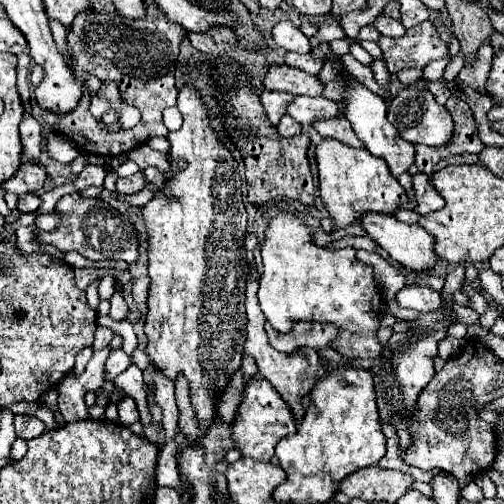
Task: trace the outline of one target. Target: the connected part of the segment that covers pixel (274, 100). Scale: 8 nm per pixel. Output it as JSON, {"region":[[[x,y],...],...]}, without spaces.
{"region":[[[263,91],[261,93],[261,103],[267,111],[267,117],[273,125],[279,123],[279,119],[287,113],[287,105],[293,101],[295,97],[291,93],[281,93],[281,91]]]}

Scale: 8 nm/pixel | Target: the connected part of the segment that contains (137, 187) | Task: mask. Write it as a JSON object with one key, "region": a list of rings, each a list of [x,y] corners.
{"region":[[[137,171],[131,177],[121,177],[117,181],[117,191],[119,193],[137,193],[143,189],[143,185],[145,185],[145,175],[143,175],[143,171]]]}

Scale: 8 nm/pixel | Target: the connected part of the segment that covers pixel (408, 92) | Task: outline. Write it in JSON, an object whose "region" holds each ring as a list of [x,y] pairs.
{"region":[[[407,87],[399,91],[393,97],[391,105],[387,107],[387,119],[393,125],[407,125],[399,131],[399,135],[409,143],[447,143],[453,135],[453,119],[449,111],[443,105],[439,105],[431,95],[431,91],[425,87],[423,89]]]}

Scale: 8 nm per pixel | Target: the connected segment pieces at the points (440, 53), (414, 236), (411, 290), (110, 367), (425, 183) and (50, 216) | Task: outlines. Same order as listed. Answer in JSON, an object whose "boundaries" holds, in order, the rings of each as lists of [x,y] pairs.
{"boundaries":[[[[431,21],[407,29],[405,35],[397,39],[381,35],[377,43],[385,55],[389,73],[399,73],[405,67],[425,67],[447,55],[447,47]]],[[[365,215],[363,217],[363,227],[367,229],[369,237],[383,247],[389,257],[397,263],[401,263],[407,271],[413,273],[423,273],[427,269],[431,269],[437,261],[437,253],[435,253],[435,237],[431,233],[427,233],[421,225],[407,225],[397,221],[393,215]]],[[[407,285],[405,289],[401,289],[397,293],[397,303],[399,307],[407,307],[407,309],[415,309],[421,313],[427,311],[435,311],[441,307],[443,299],[441,295],[431,289],[431,287],[421,287],[421,285]]],[[[113,349],[107,363],[105,363],[105,373],[107,373],[107,381],[113,381],[119,373],[123,373],[129,365],[131,365],[131,357],[123,351],[123,349]]],[[[417,173],[413,175],[413,189],[415,189],[415,199],[417,199],[417,207],[415,211],[419,215],[427,215],[433,213],[437,209],[441,209],[445,205],[443,197],[431,187],[429,177],[425,173]]],[[[47,213],[47,215],[39,215],[37,219],[35,219],[35,225],[37,225],[37,229],[41,229],[45,232],[50,232],[55,230],[55,227],[59,225],[59,217],[55,215],[55,213]]]]}

